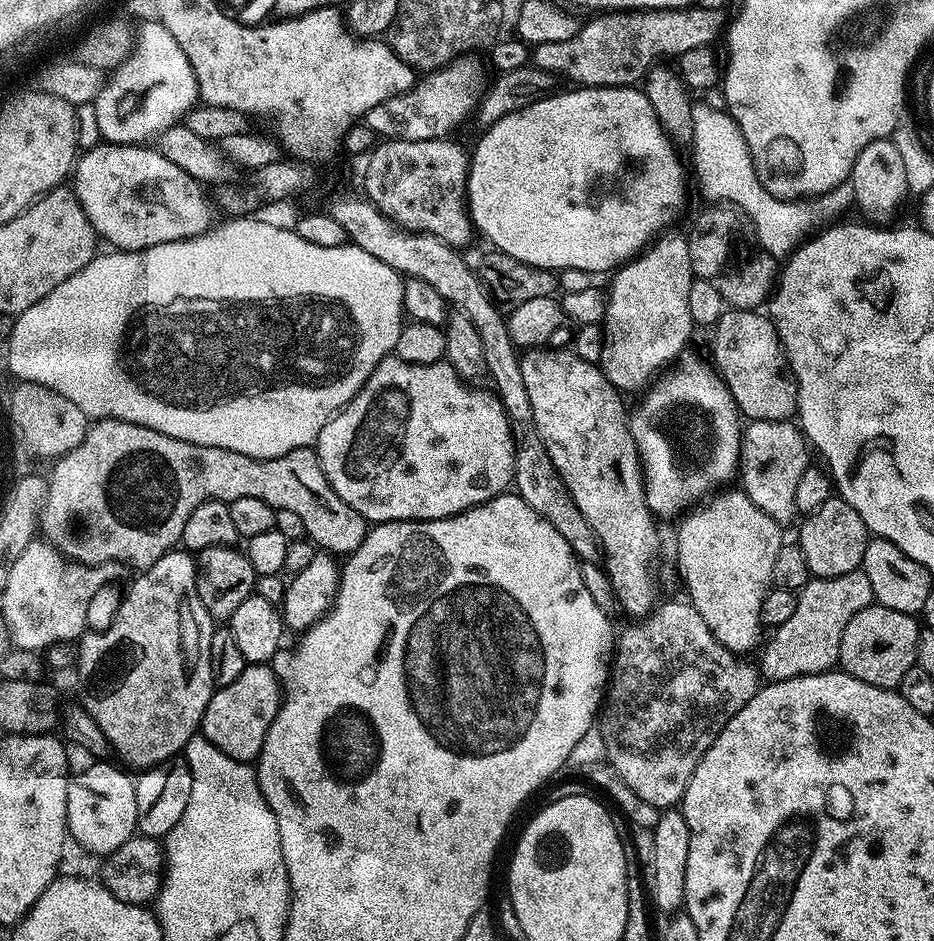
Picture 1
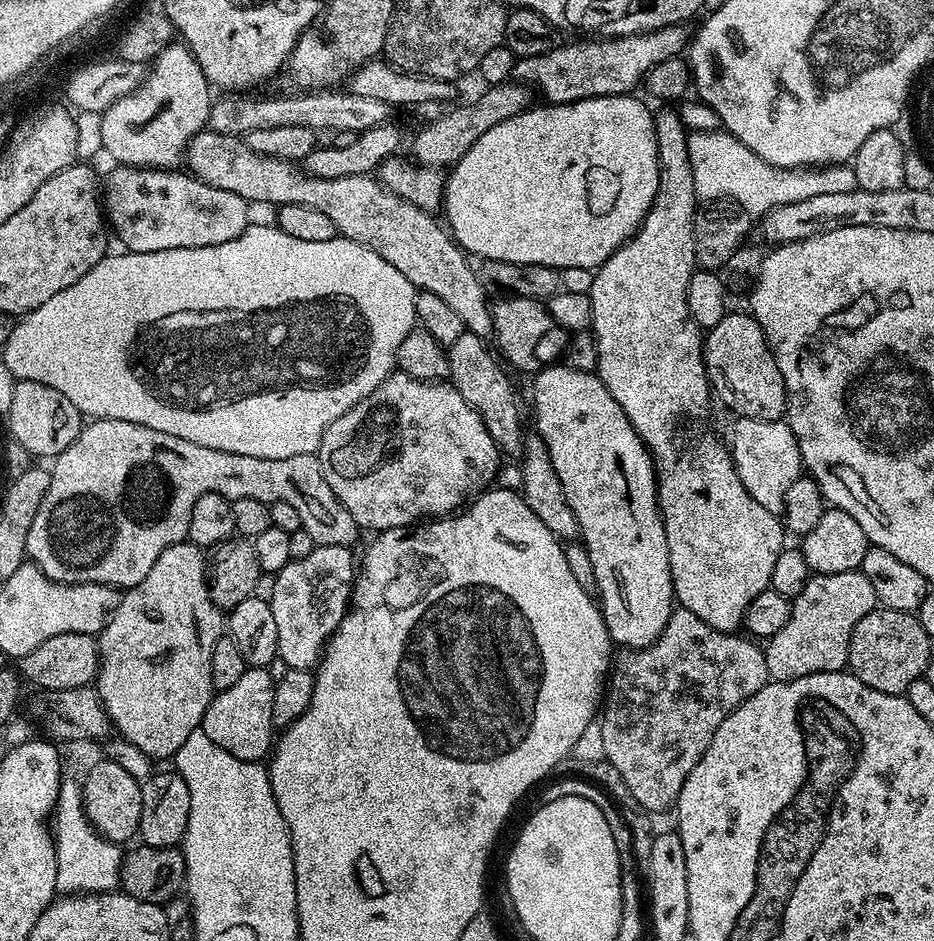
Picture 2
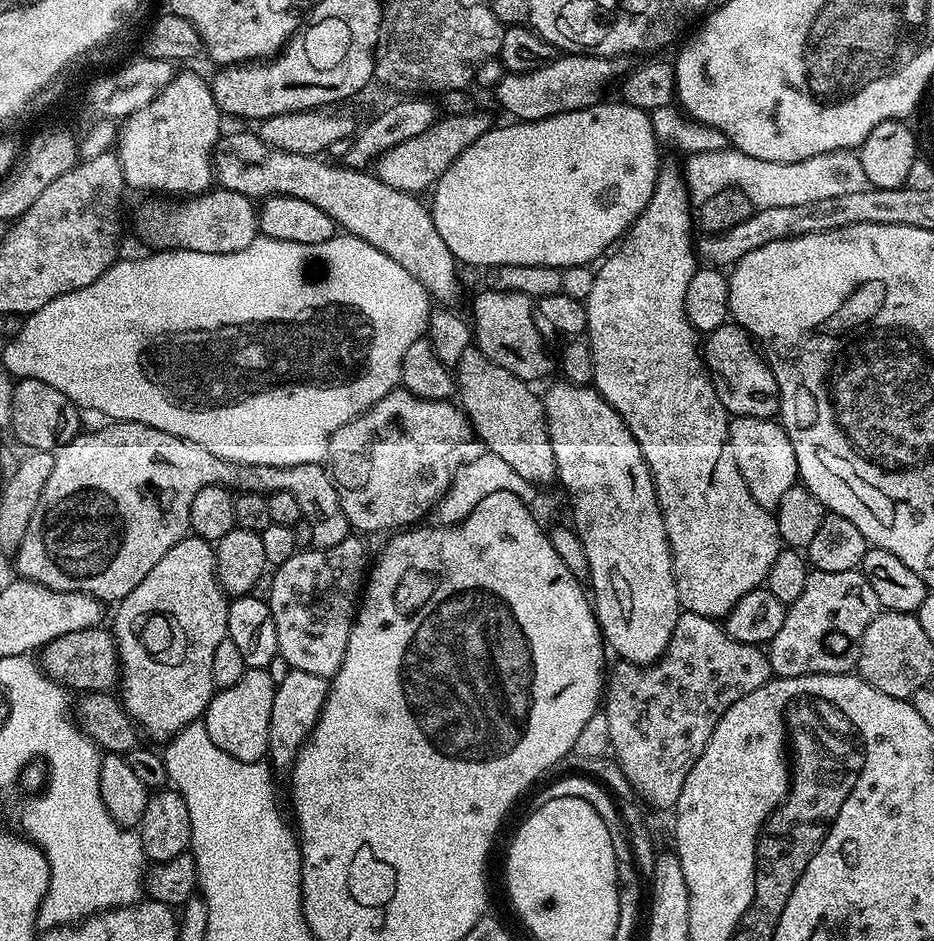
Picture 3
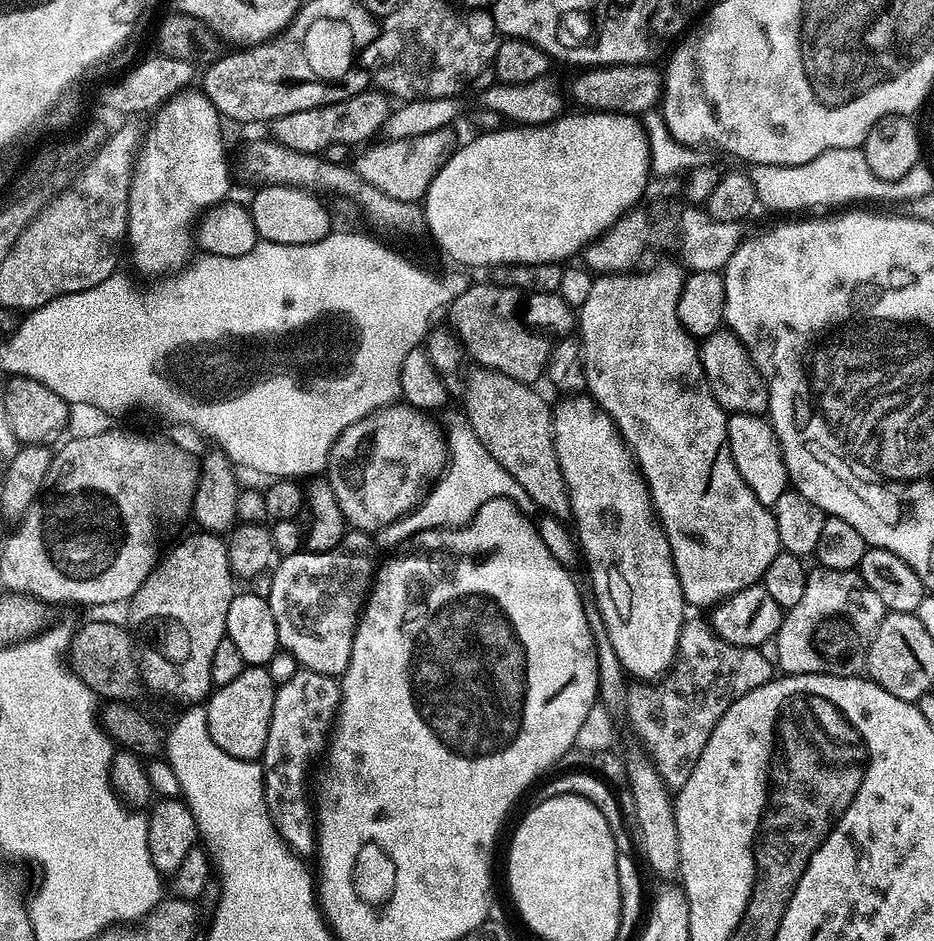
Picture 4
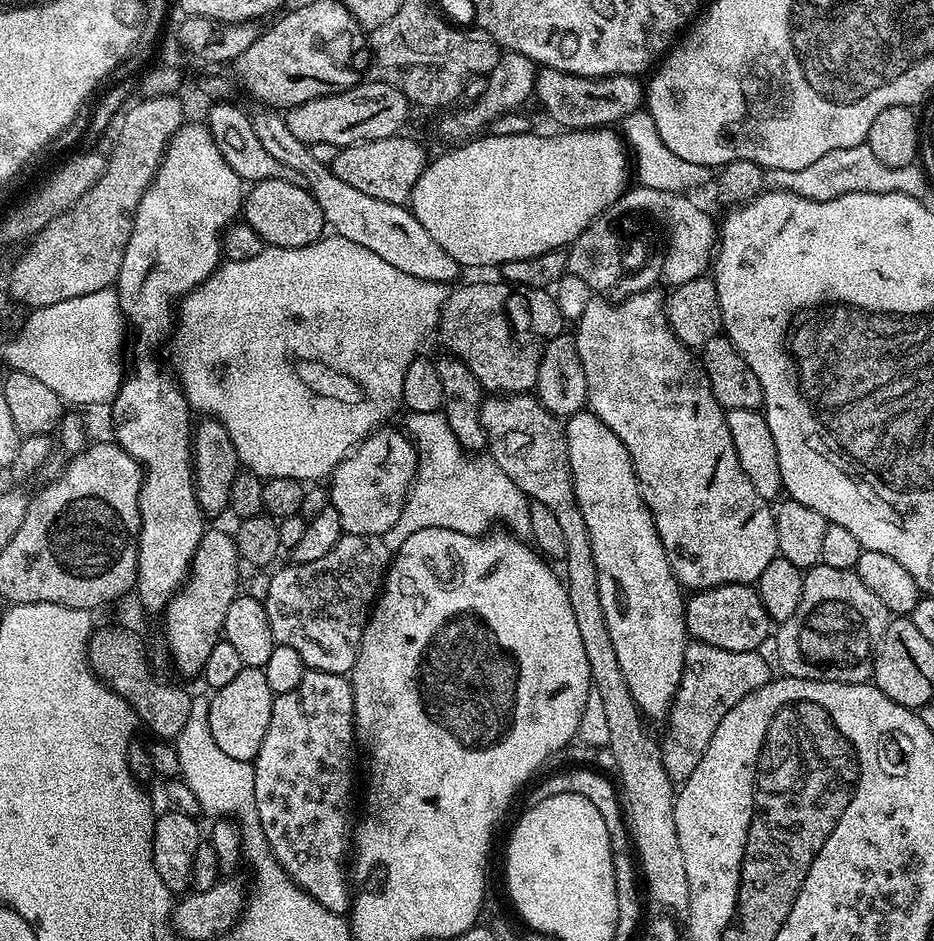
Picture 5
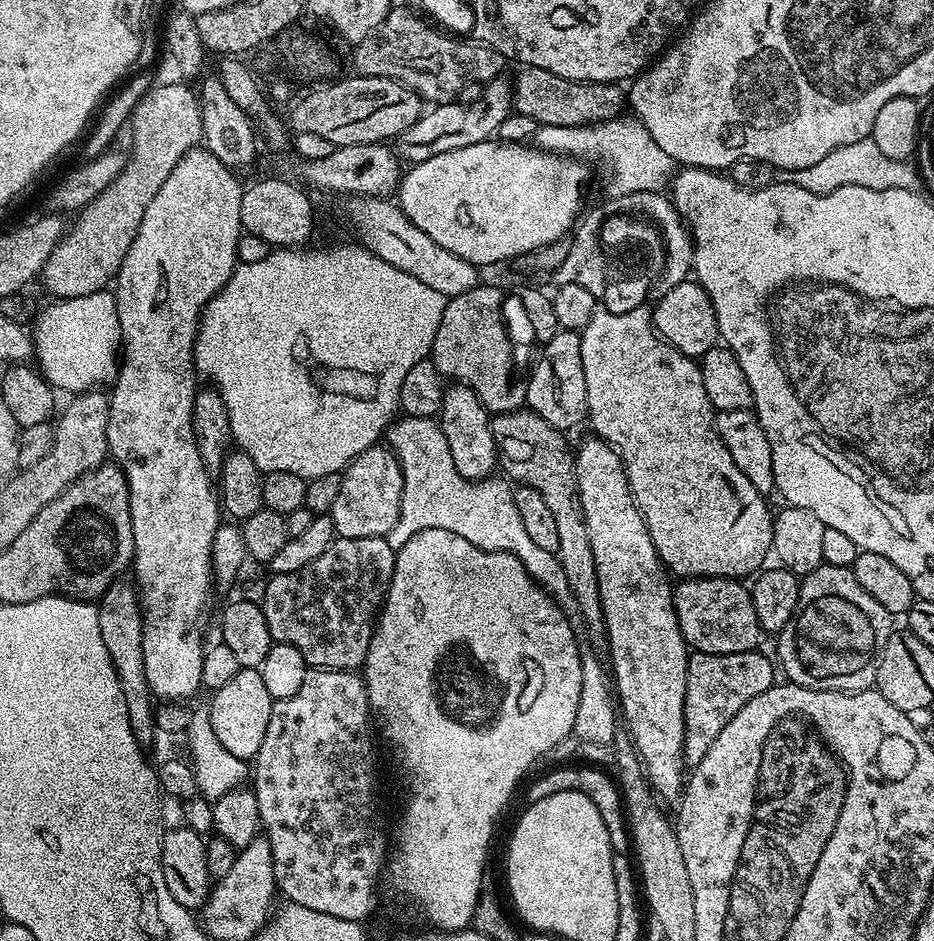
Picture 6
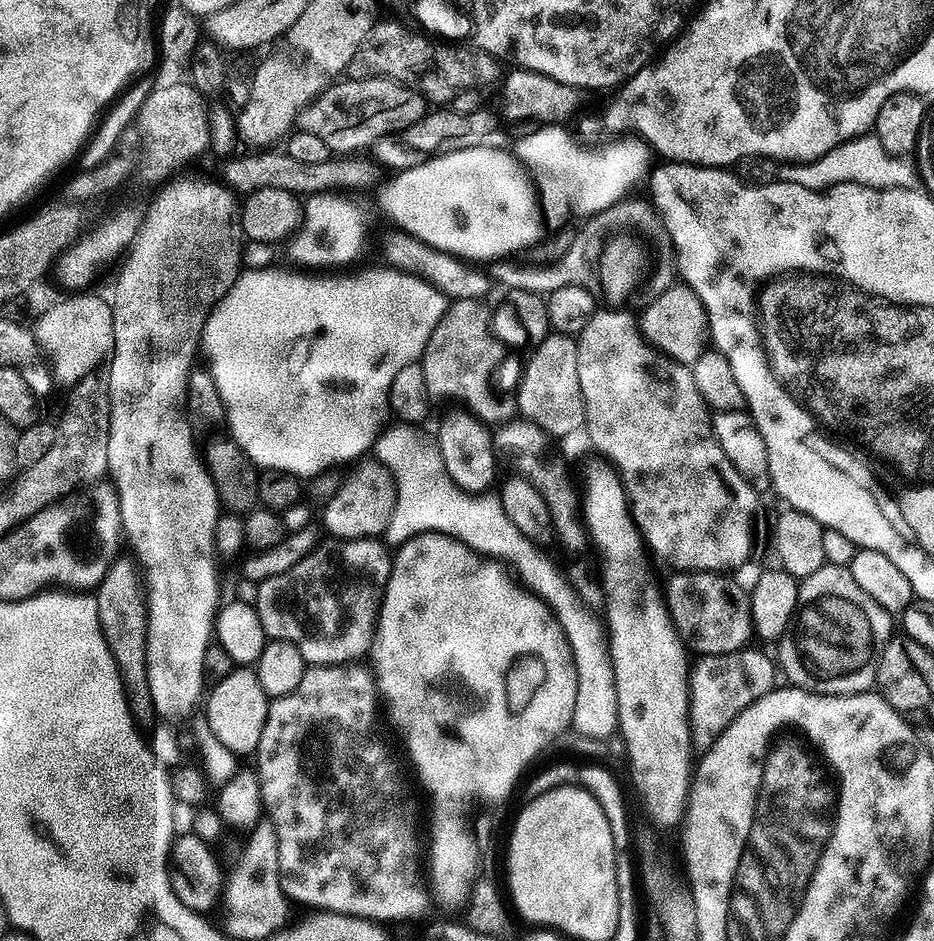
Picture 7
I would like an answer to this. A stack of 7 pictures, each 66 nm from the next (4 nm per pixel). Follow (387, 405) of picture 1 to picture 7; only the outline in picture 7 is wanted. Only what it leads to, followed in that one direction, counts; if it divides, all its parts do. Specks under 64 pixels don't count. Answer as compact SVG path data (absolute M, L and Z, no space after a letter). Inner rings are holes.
M368 459L355 465L357 468L352 477L349 475L343 481L341 488L323 505L325 506L324 528L328 531L329 537L337 540L383 537L386 526L390 522L390 514L394 514L396 483L386 465L375 459Z

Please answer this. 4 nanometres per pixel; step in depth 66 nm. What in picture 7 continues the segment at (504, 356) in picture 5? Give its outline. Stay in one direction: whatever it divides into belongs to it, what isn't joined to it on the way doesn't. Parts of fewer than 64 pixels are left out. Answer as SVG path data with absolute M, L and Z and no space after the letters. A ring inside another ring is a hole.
M483 299L455 300L449 303L422 357L426 386L433 397L457 400L479 420L500 426L517 415L515 399L503 400L492 389L492 375L504 360L504 344L492 333L492 316Z

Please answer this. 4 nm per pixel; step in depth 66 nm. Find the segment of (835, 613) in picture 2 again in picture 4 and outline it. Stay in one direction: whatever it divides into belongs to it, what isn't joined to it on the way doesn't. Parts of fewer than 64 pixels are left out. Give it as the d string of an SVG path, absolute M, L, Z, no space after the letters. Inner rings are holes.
M817 567L809 571L806 591L798 606L784 612L784 620L774 639L775 663L781 673L789 676L854 676L863 673L868 647L872 645L874 634L885 615L882 598L866 586L859 571L843 572Z

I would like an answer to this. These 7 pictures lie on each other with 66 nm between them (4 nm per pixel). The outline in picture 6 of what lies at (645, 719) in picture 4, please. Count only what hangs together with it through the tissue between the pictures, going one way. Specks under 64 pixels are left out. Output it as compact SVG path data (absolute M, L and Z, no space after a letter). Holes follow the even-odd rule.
M753 650L740 653L702 653L693 651L688 657L686 698L684 699L684 763L694 766L706 758L706 750L714 746L714 738L722 734L722 726L750 702L771 688L774 683L772 664Z

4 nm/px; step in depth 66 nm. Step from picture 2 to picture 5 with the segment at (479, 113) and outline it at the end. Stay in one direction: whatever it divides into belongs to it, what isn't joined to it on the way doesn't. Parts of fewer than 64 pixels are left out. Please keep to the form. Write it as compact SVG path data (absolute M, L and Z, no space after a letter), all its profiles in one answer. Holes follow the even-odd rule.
M405 134L387 136L377 140L363 140L360 144L348 144L340 149L338 158L330 165L332 172L342 182L354 186L362 193L384 202L407 205L420 175L430 163L430 155L416 140Z

